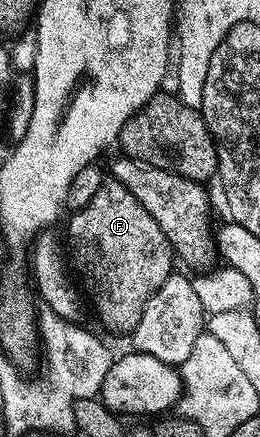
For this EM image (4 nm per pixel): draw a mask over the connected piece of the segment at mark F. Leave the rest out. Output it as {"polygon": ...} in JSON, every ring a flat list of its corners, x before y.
{"polygon":[[115,177,102,183,88,205,73,210,68,216,68,247,72,250,72,263,80,274,79,286,85,296,88,294,101,325,116,335,127,336,136,330,138,321,142,321,146,301,150,301,150,297,154,297,168,276,173,274,174,252,166,233,162,233,158,221,150,217,140,199]]}

